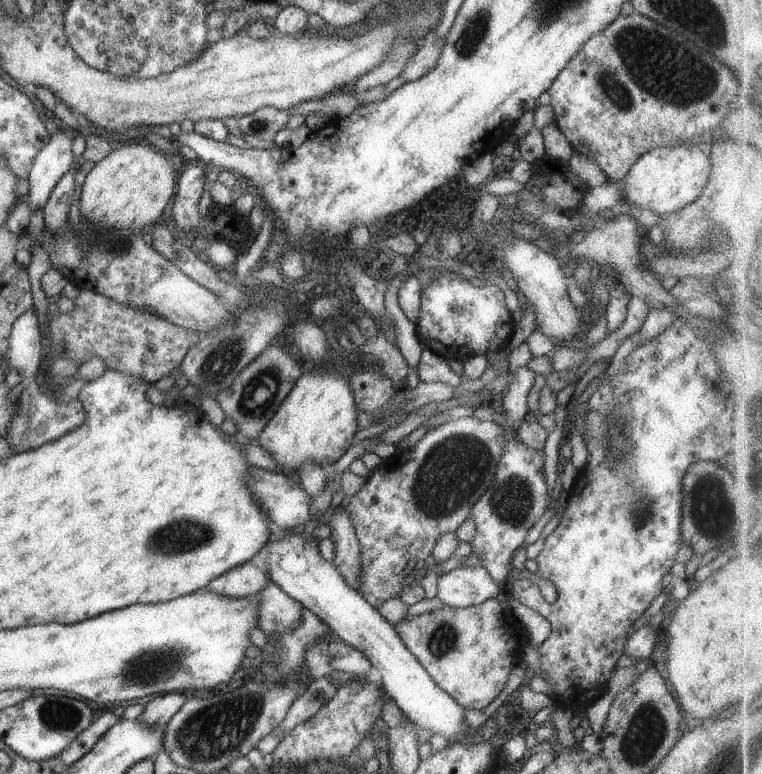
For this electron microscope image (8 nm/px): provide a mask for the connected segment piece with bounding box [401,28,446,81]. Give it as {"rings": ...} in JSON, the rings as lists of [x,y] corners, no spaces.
{"rings":[[[435,28],[428,30],[419,49],[408,60],[404,72],[401,74],[402,78],[408,81],[424,78],[436,66],[436,62],[440,60],[444,42],[446,42],[446,38],[444,36],[438,37]]]}

